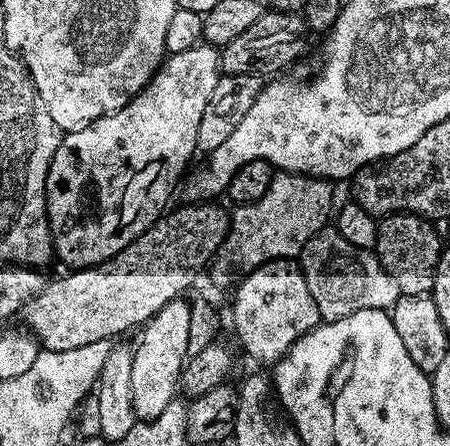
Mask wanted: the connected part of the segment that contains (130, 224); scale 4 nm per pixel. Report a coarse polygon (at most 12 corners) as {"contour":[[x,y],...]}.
{"contour":[[220,50],[168,54],[61,137],[48,227],[68,268],[142,236],[197,153]]}

